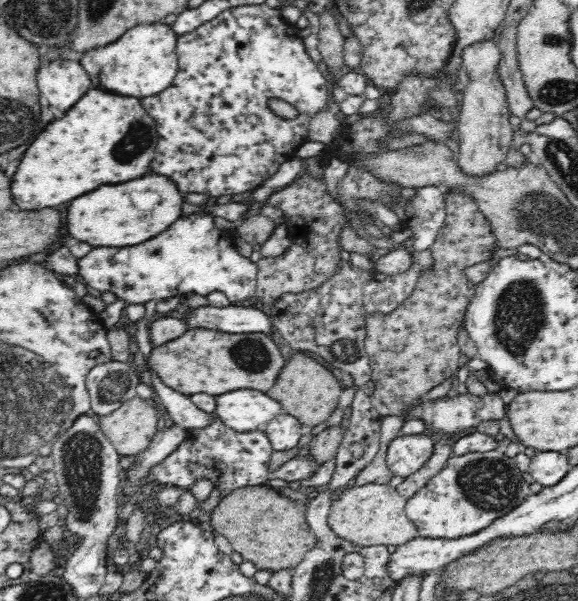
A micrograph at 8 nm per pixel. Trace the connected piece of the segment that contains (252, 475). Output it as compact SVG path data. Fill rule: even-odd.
M216 417L210 424L201 429L186 430L186 438L170 456L160 464L156 464L143 478L142 484L157 482L158 485L169 484L189 490L192 484L200 478L208 478L213 486L218 488L223 499L234 488L242 486L264 485L267 480L286 480L286 482L300 482L314 476L318 467L310 456L296 455L275 471L268 471L271 456L271 444L265 431L251 430L239 433L228 428Z

